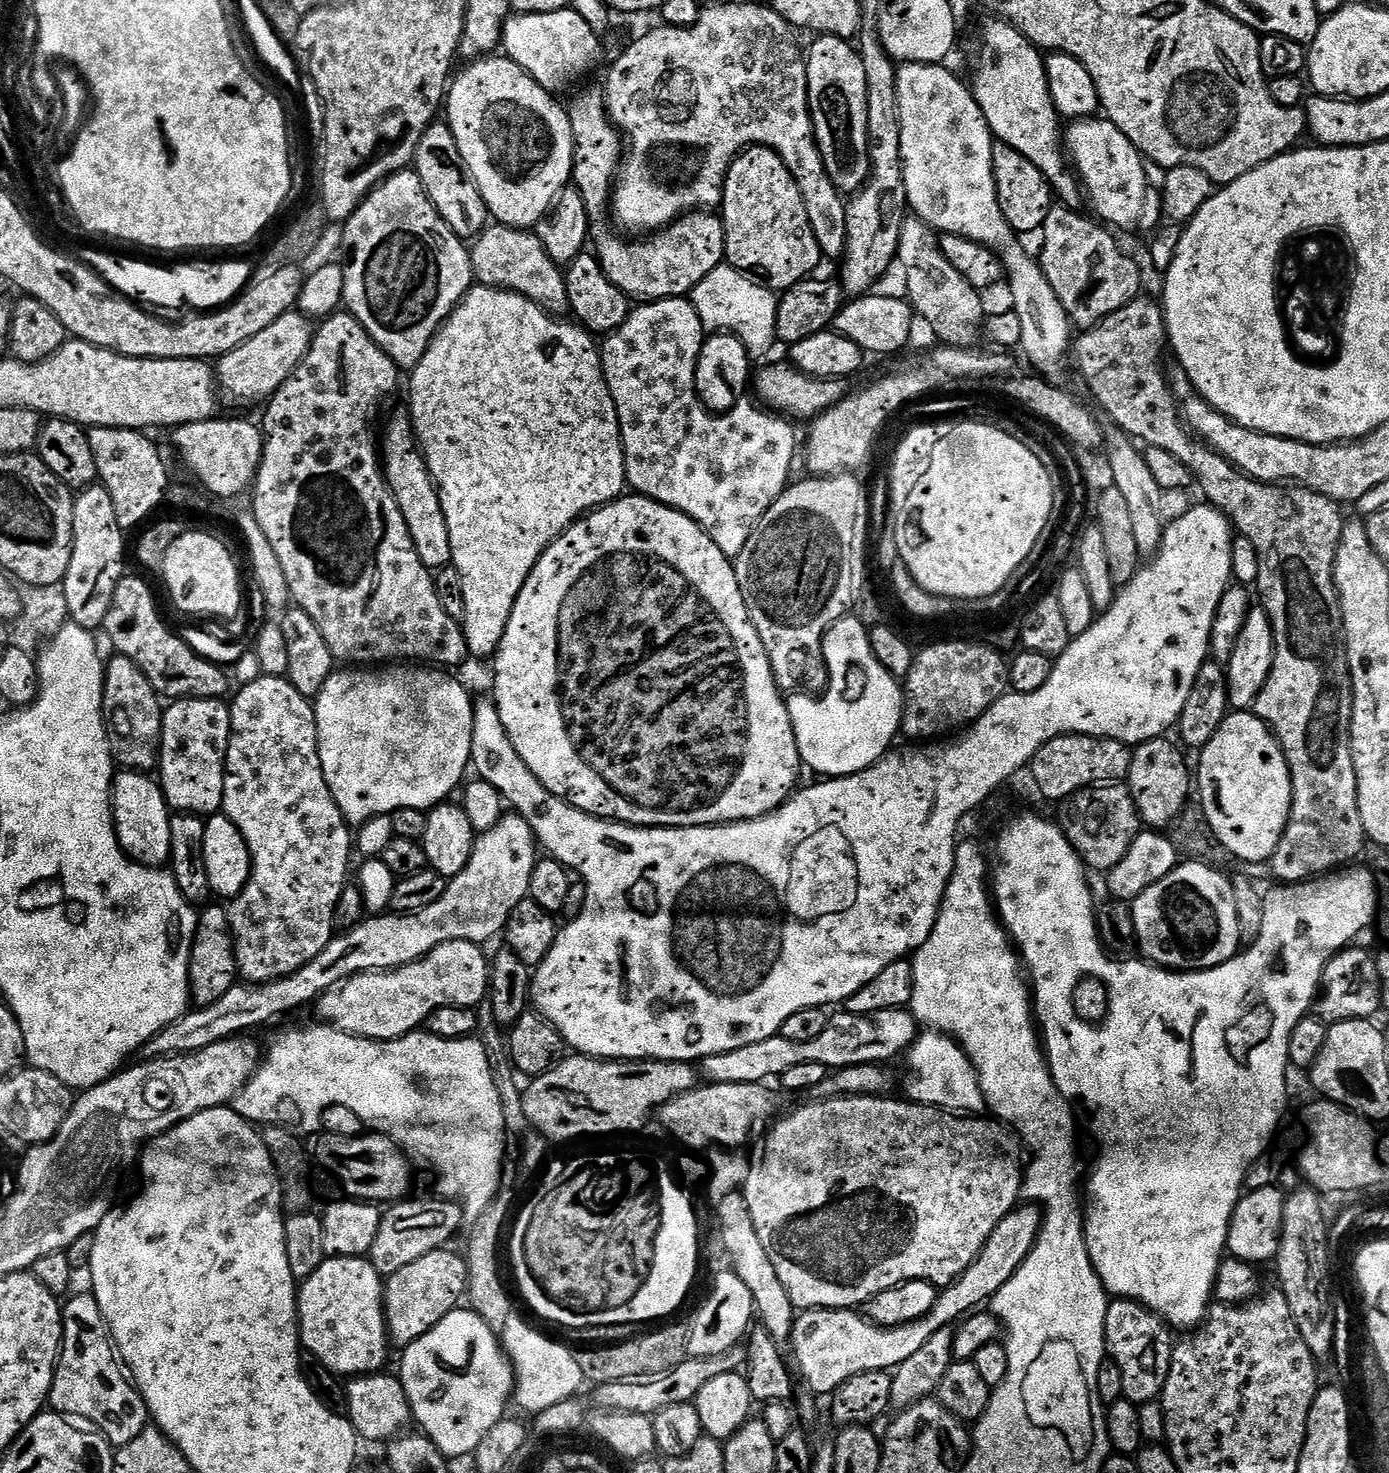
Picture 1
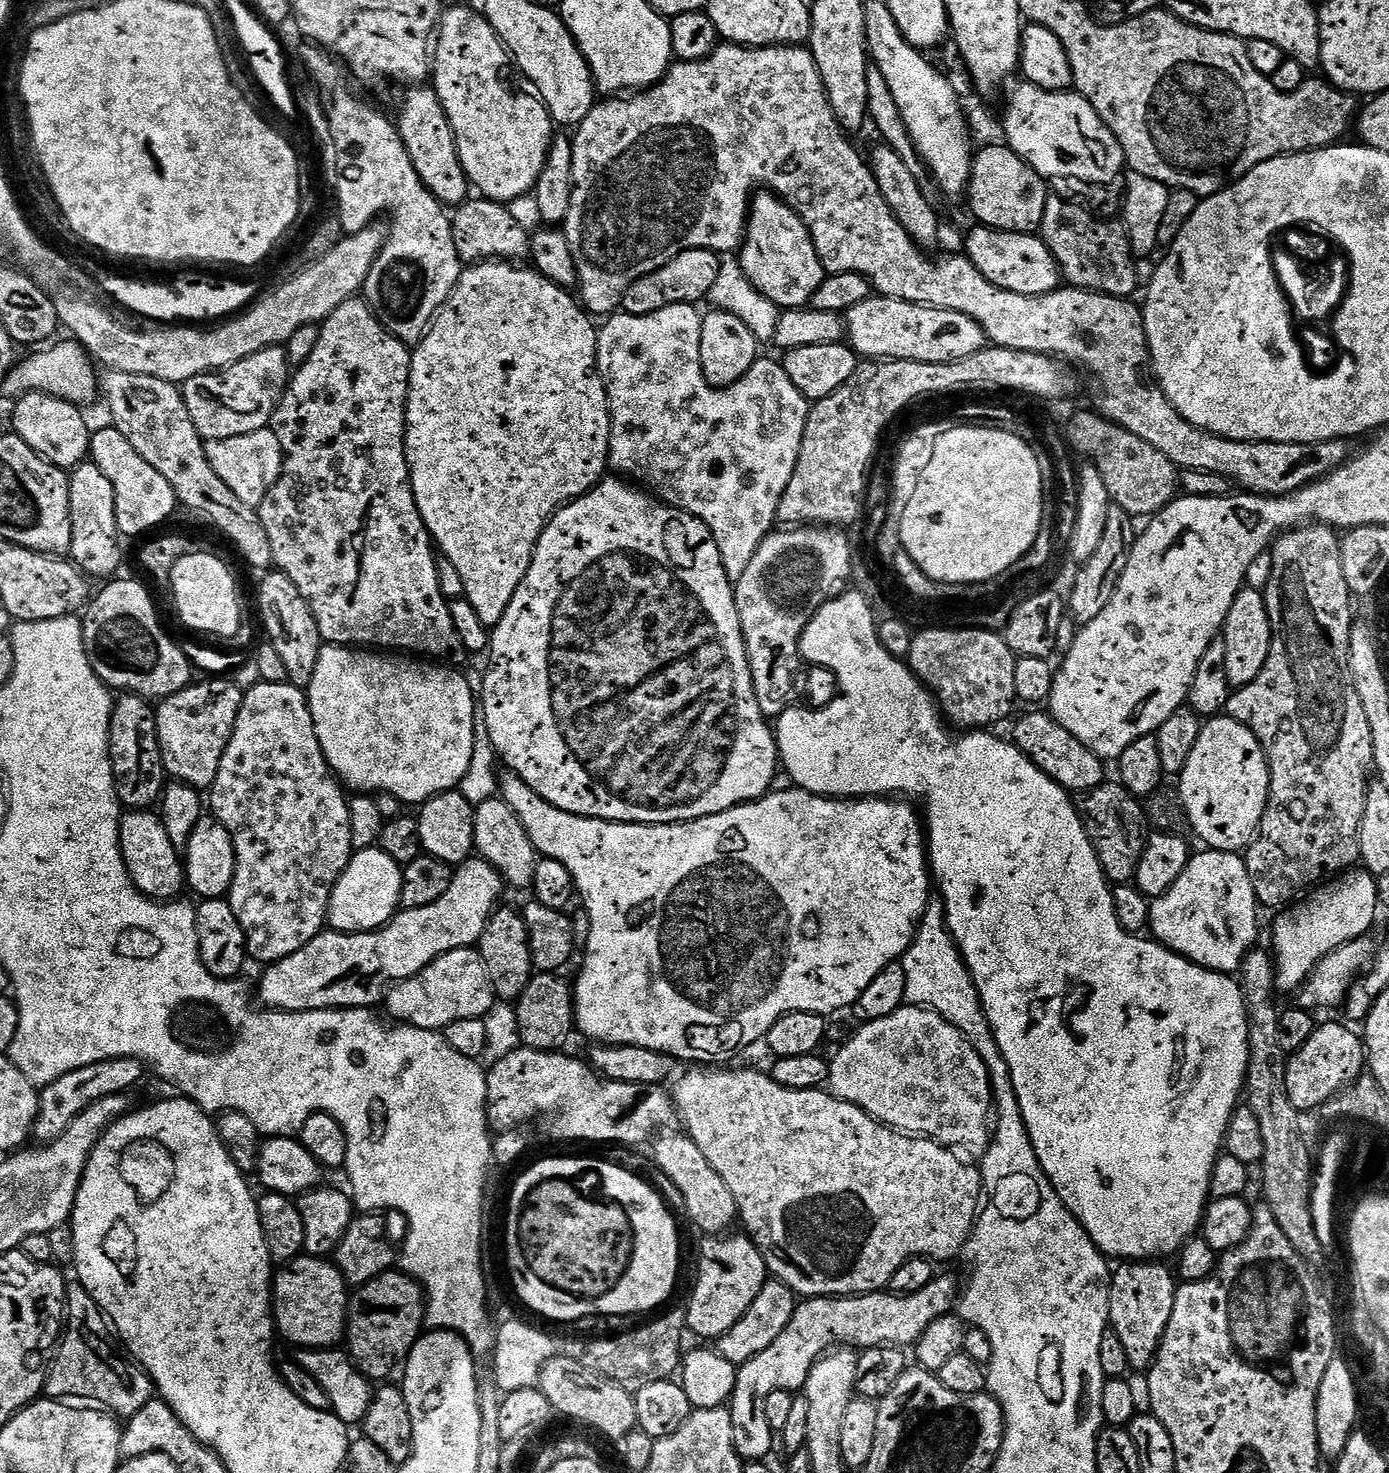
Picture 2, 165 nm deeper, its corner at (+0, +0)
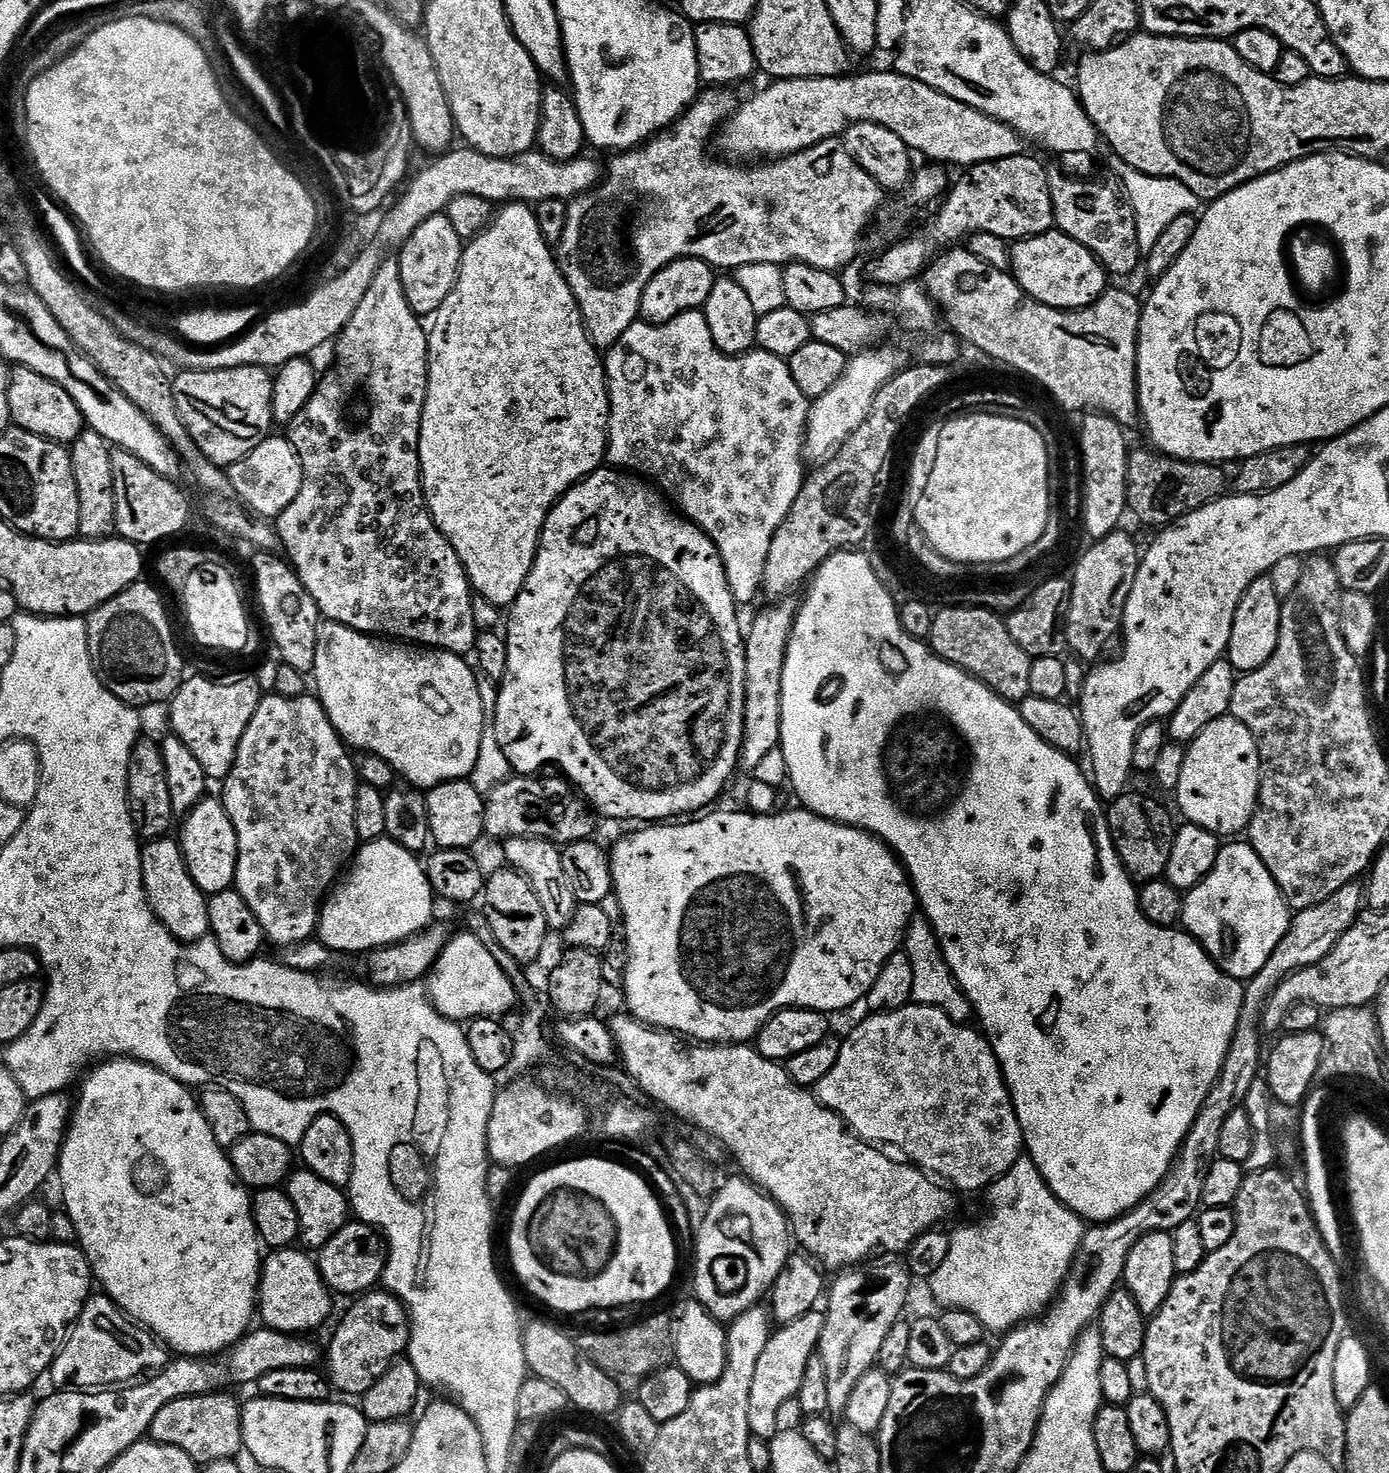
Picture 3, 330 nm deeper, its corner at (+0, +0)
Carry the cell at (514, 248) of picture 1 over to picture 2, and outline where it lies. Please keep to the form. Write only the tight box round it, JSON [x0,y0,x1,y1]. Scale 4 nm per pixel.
[451,198,532,262]

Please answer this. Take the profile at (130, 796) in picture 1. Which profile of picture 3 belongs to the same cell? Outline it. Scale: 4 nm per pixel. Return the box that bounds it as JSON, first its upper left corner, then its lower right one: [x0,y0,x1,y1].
[140,839,210,944]

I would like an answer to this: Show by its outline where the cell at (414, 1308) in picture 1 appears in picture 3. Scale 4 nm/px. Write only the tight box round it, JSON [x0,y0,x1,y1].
[326,1290,412,1398]

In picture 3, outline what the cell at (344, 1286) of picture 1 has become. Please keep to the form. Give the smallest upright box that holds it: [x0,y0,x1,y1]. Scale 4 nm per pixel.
[258,1247,333,1334]

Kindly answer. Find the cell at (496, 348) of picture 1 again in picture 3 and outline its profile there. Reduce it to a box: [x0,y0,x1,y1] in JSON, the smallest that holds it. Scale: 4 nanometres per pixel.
[420,202,608,609]

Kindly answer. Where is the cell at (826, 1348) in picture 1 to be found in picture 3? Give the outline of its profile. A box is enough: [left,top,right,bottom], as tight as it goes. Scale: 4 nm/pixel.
[748,1310,824,1441]

